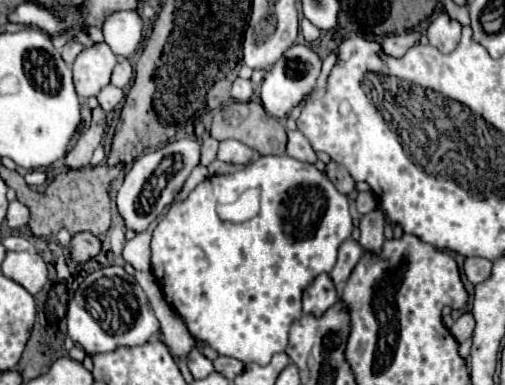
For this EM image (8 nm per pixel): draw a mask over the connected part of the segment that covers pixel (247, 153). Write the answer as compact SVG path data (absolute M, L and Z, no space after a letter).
M237 139L221 141L219 151L217 151L219 161L233 163L233 165L247 165L253 159L253 155L255 155L255 151Z

